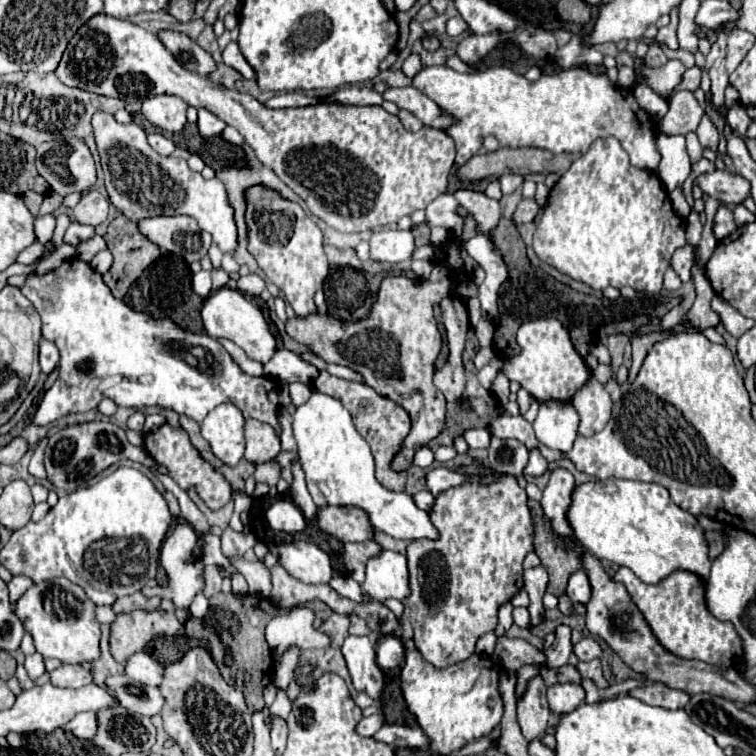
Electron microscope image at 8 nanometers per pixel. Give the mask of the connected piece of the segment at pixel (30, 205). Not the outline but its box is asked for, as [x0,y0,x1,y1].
[23,191,43,215]

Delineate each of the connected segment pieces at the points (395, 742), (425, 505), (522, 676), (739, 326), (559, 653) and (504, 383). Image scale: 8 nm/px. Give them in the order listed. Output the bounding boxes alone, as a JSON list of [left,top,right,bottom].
[[375,725,429,747],[413,489,435,511],[515,665,541,699],[711,297,755,337],[545,625,573,669],[491,371,509,405]]

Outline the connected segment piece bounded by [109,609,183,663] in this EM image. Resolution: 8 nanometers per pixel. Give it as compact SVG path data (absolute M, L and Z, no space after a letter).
M163 609L119 613L111 623L109 647L115 661L125 663L133 653L143 651L145 645L157 635L181 635L181 625L173 613Z

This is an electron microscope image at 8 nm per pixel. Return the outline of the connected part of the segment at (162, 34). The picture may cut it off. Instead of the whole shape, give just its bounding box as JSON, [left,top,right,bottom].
[159,31,215,75]

